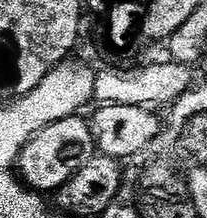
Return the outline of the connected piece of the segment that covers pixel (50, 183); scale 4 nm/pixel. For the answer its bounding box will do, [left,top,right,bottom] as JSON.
[19,114,96,193]

